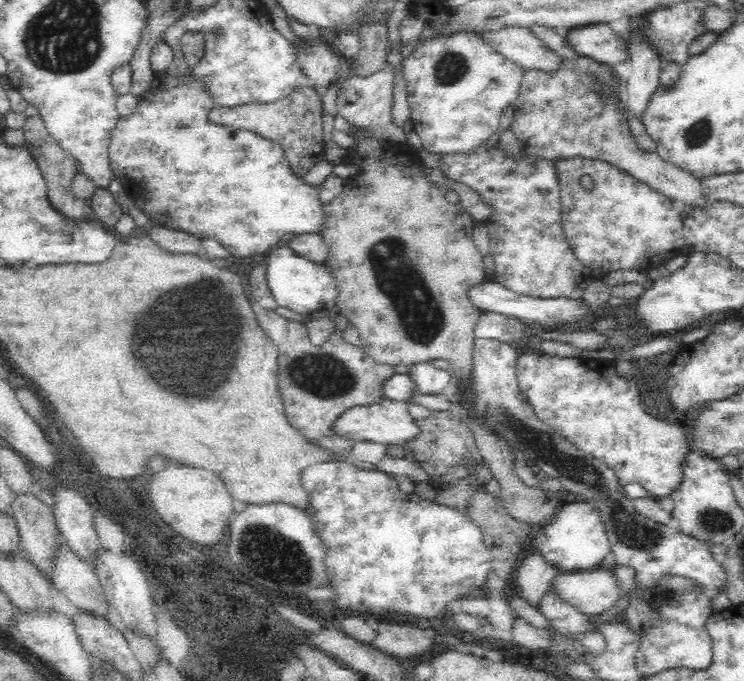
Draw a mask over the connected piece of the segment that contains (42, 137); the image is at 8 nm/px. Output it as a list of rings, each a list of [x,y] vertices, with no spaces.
[[[30,116],[26,120],[26,126],[22,128],[24,134],[26,134],[26,146],[28,146],[28,152],[36,158],[38,162],[38,168],[42,170],[46,182],[48,182],[48,200],[52,202],[52,206],[56,206],[56,210],[72,216],[72,218],[80,218],[80,216],[86,216],[86,218],[92,218],[94,216],[94,210],[92,210],[92,204],[90,202],[82,202],[80,198],[76,198],[76,194],[72,192],[72,184],[76,180],[76,176],[80,174],[80,164],[76,162],[76,158],[72,154],[68,154],[66,150],[60,148],[60,144],[48,134],[46,130],[46,122],[40,120],[40,116]]]

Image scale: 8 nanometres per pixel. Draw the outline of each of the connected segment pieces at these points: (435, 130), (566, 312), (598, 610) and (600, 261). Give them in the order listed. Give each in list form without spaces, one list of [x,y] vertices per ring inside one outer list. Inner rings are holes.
[[[454,32],[454,34],[436,34],[426,42],[414,46],[404,58],[404,78],[406,78],[406,94],[410,106],[410,118],[416,126],[416,132],[422,140],[422,148],[430,154],[464,154],[466,150],[474,150],[480,144],[500,132],[500,116],[508,104],[514,104],[516,92],[520,86],[522,66],[492,50],[484,40],[480,40],[472,32]]]
[[[488,280],[484,284],[478,284],[476,288],[472,288],[470,296],[472,296],[472,302],[476,304],[476,308],[482,310],[482,312],[492,310],[492,312],[504,314],[508,318],[518,318],[524,324],[538,326],[542,330],[556,328],[558,324],[566,324],[566,322],[586,320],[586,316],[594,308],[592,304],[588,306],[584,298],[534,298],[534,296],[518,296],[516,292],[510,292],[506,286],[496,284],[496,282],[488,282]]]
[[[558,572],[548,580],[548,596],[556,596],[582,614],[598,616],[616,606],[620,586],[612,572]]]
[[[576,156],[558,160],[558,170],[562,190],[562,220],[568,242],[572,244],[576,258],[580,258],[580,262],[588,264],[594,270],[594,276],[604,278],[614,270],[650,270],[684,252],[684,220],[672,208],[670,198],[666,198],[664,194],[652,190],[648,184],[638,182],[628,172],[606,160]]]

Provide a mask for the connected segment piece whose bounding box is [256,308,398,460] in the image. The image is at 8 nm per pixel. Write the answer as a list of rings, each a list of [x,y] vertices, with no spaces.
[[[270,308],[256,314],[260,326],[276,346],[276,372],[278,392],[284,404],[290,426],[300,432],[310,444],[322,448],[332,460],[354,460],[354,448],[358,440],[336,432],[336,424],[344,412],[358,406],[374,406],[388,400],[386,384],[398,376],[392,364],[378,364],[366,356],[366,350],[358,344],[346,342],[342,330],[330,334],[330,338],[316,346],[310,342],[306,322],[288,320]]]

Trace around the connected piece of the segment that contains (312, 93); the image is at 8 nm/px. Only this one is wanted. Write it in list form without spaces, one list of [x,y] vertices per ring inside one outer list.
[[[300,84],[286,98],[274,100],[272,104],[270,102],[264,102],[264,104],[252,102],[252,104],[240,104],[240,106],[232,106],[232,108],[218,106],[216,112],[212,112],[212,118],[216,118],[216,122],[222,122],[224,126],[232,126],[238,130],[252,130],[272,142],[278,142],[282,146],[284,158],[290,162],[296,176],[304,178],[314,164],[324,160],[326,142],[324,142],[322,116],[326,110],[322,106],[324,106],[322,94],[316,92],[312,86]]]

